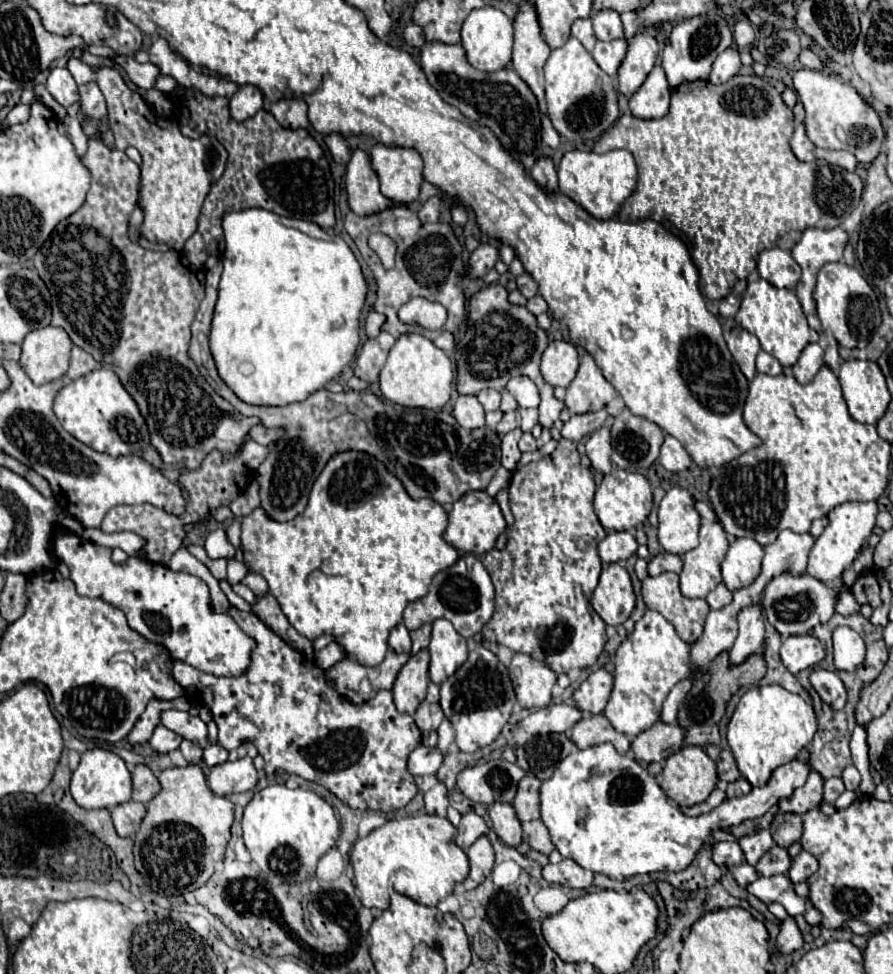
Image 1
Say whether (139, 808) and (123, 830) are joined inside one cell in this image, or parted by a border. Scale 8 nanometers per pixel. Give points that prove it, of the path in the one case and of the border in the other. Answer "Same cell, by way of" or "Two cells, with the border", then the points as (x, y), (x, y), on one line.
Same cell, by way of (134, 820)

